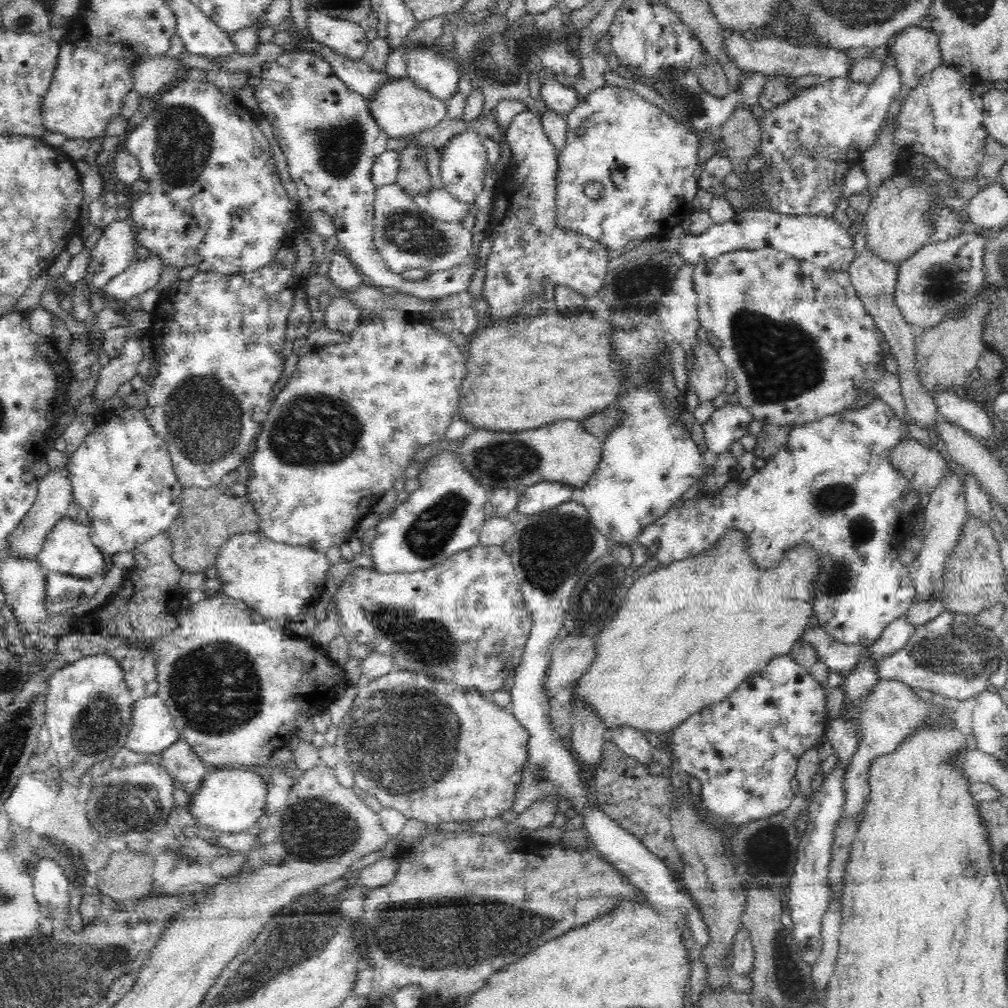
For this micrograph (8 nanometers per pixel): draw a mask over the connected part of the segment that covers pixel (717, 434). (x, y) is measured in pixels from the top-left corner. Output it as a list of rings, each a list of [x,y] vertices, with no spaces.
[[[740,402],[727,403],[722,408],[716,409],[702,426],[707,452],[714,454],[714,462],[718,460],[718,456],[728,451],[732,442],[740,440],[750,430],[752,421],[754,413]]]

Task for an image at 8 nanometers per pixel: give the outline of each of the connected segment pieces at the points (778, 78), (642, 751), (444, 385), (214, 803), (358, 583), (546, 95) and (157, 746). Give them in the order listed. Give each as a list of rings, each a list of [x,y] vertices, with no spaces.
[[[772,73],[771,75],[765,75],[765,78],[767,80],[758,100],[758,103],[765,111],[791,102],[792,98],[805,90],[798,84],[798,78],[794,75]]]
[[[618,725],[608,728],[606,737],[607,741],[614,743],[620,750],[637,761],[647,764],[652,760],[653,748],[640,729],[632,725]]]
[[[394,307],[380,309],[371,319],[362,319],[348,342],[328,344],[300,357],[296,370],[288,376],[284,388],[276,396],[265,421],[261,424],[249,477],[242,480],[247,487],[246,495],[253,502],[260,517],[260,533],[265,537],[279,543],[310,548],[322,554],[326,554],[330,548],[341,547],[352,536],[359,534],[360,520],[372,511],[373,506],[387,490],[393,488],[394,481],[403,477],[408,464],[412,462],[413,454],[420,447],[440,440],[448,431],[449,422],[460,406],[460,385],[466,375],[465,357],[448,336],[432,328],[430,322],[425,322],[422,315],[419,312],[408,312]]]
[[[218,768],[211,771],[194,798],[190,798],[192,813],[199,820],[200,829],[216,832],[244,833],[255,827],[266,816],[268,782],[249,768]]]
[[[480,543],[468,550],[462,550],[462,552],[453,554],[450,558],[444,560],[443,563],[428,570],[420,570],[414,573],[380,574],[372,568],[365,568],[361,565],[354,566],[351,568],[350,574],[346,576],[346,580],[344,580],[342,586],[338,588],[338,592],[334,595],[337,600],[336,607],[344,631],[355,635],[358,643],[371,644],[372,650],[392,655],[398,669],[407,668],[408,670],[422,671],[430,675],[436,675],[436,677],[442,677],[444,681],[460,683],[460,686],[468,688],[476,687],[478,691],[482,691],[486,695],[502,689],[504,681],[514,676],[514,672],[524,652],[524,643],[529,637],[533,625],[532,617],[530,617],[525,600],[523,599],[523,592],[513,567],[511,555],[506,553],[502,549],[502,546],[486,546]]]
[[[541,67],[538,72],[538,87],[542,102],[547,110],[556,111],[558,114],[568,114],[578,104],[576,89],[558,82],[555,72],[546,67]]]
[[[144,696],[135,701],[132,722],[126,741],[126,748],[140,753],[162,754],[181,738],[176,730],[174,717],[158,697]]]

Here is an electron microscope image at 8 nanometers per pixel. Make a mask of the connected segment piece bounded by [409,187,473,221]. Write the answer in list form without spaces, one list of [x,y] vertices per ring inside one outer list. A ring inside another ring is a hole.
[[[444,187],[440,189],[432,188],[420,193],[412,191],[409,195],[421,211],[436,219],[444,219],[444,221],[463,220],[473,207],[453,197]]]

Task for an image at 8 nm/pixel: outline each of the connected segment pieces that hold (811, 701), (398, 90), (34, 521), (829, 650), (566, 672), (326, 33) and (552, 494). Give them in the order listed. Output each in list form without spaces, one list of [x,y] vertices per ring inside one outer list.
[[[790,654],[774,657],[766,666],[761,667],[755,673],[749,676],[740,686],[736,687],[722,702],[715,705],[704,707],[700,712],[694,713],[687,719],[684,719],[676,728],[673,729],[673,749],[672,757],[674,762],[678,763],[681,770],[684,770],[694,778],[698,778],[701,784],[701,792],[697,800],[698,806],[702,808],[705,815],[713,819],[716,826],[725,824],[744,825],[752,821],[768,818],[786,811],[795,797],[794,791],[790,788],[790,780],[796,774],[796,765],[798,760],[804,755],[804,752],[810,748],[817,748],[818,742],[822,736],[825,736],[825,729],[828,727],[828,715],[826,709],[827,695],[822,687],[822,683],[810,675],[808,670],[796,663]]]
[[[410,78],[392,79],[380,85],[369,101],[369,113],[378,129],[390,138],[404,138],[424,131],[432,130],[447,116],[447,105],[422,90]]]
[[[66,467],[63,469],[50,470],[46,476],[40,479],[38,492],[34,504],[20,520],[19,525],[14,528],[10,535],[5,538],[7,548],[5,554],[9,558],[26,558],[35,560],[36,555],[42,550],[45,538],[52,527],[62,519],[73,500],[72,485],[69,482]]]
[[[821,627],[808,628],[808,630],[804,632],[802,640],[810,642],[811,646],[816,651],[817,658],[824,662],[830,671],[836,672],[843,676],[850,674],[856,666],[860,666],[862,662],[868,662],[868,658],[870,658],[870,651],[868,651],[865,646],[846,644],[837,641],[834,637],[830,636],[830,634],[824,632]]]
[[[574,634],[561,635],[554,645],[552,664],[548,668],[546,691],[550,698],[562,688],[571,687],[588,672],[598,658],[596,638],[580,638]]]
[[[308,4],[308,30],[316,41],[326,43],[334,51],[360,59],[367,49],[365,28],[359,23],[332,17],[326,11]]]
[[[538,482],[527,487],[519,496],[515,511],[525,515],[538,515],[556,508],[572,498],[573,489],[560,482]]]

